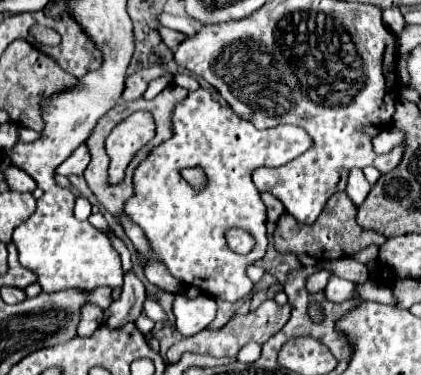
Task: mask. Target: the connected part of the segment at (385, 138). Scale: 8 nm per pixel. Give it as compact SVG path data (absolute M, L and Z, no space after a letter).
M395 127L384 129L378 136L373 138L373 149L377 154L385 154L392 148L402 143L404 133Z

